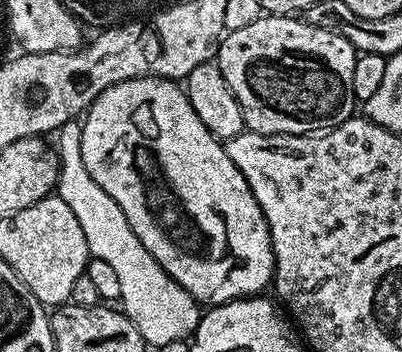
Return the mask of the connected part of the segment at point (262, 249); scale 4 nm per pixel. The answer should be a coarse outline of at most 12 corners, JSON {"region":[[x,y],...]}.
{"region":[[110,82],[86,173],[201,305],[260,296],[259,201],[182,84]]}

